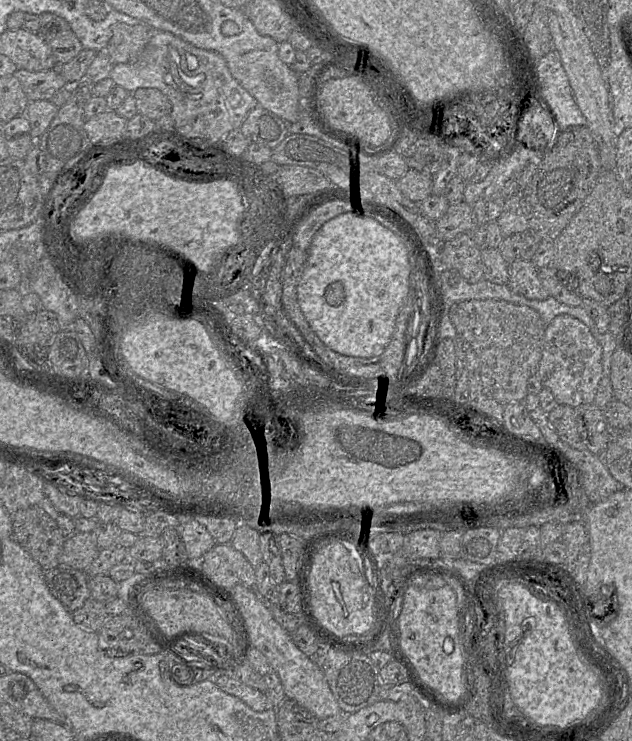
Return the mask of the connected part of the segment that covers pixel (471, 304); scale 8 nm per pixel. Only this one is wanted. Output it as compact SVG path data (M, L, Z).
M486 299L486 300L465 300L462 302L456 302L450 308L449 317L457 331L459 338L463 338L473 349L476 356L478 357L478 360L480 362L480 376L481 376L481 382L484 394L489 398L497 401L501 405L507 405L510 402L522 401L525 398L525 396L528 394L527 393L528 379L532 375L536 374L542 355L543 336L546 324L541 319L539 314L534 309L525 305L519 305L500 299Z

